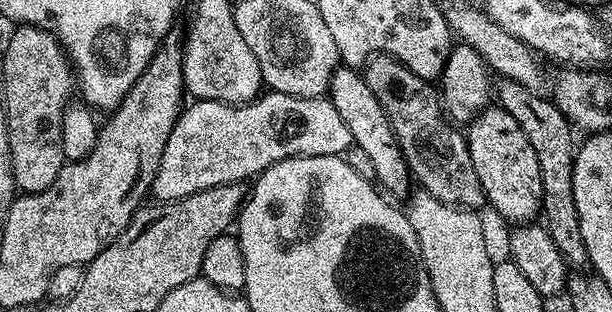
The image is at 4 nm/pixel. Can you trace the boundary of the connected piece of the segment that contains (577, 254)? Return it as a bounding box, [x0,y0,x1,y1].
[495,78,589,269]

